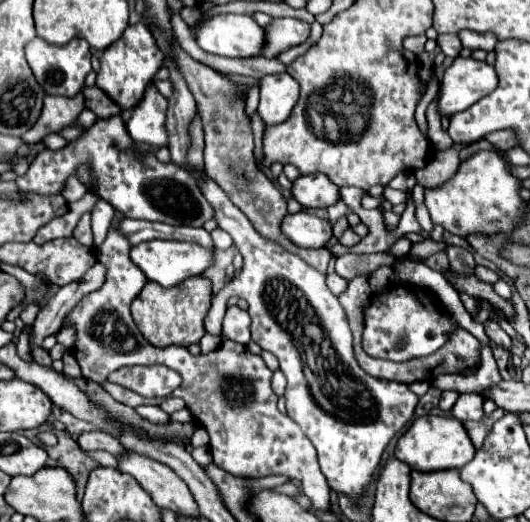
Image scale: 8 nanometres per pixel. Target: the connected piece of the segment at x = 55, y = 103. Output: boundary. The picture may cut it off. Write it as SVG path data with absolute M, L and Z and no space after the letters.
M81 92L75 98L47 96L39 120L35 122L35 126L27 134L21 136L21 140L27 144L41 142L47 134L59 132L61 128L73 124L77 120L77 116L83 112L83 108L85 106L83 106L83 94Z

